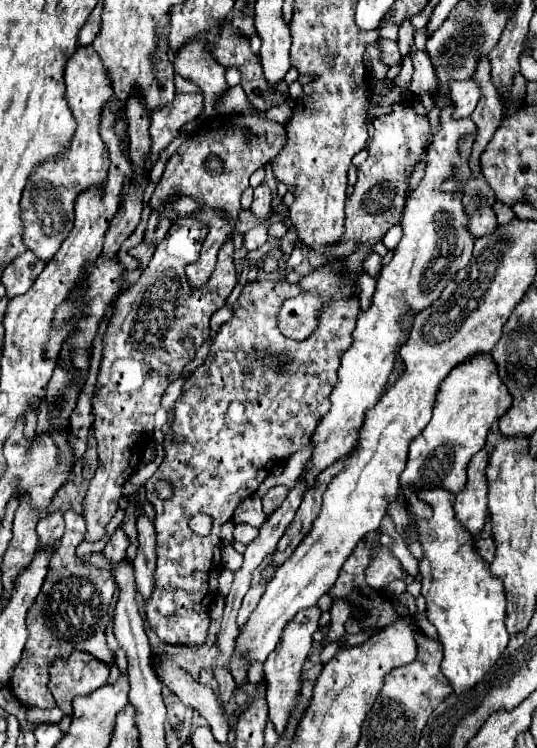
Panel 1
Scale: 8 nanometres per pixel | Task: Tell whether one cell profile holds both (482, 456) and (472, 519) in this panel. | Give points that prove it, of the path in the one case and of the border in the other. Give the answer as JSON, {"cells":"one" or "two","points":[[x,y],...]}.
{"cells":"one","points":[[471,502],[474,520]]}

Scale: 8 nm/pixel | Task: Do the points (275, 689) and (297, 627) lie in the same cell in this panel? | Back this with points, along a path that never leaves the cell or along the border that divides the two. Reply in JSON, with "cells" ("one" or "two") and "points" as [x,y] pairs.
{"cells":"one","points":[[274,682],[282,675],[287,661]]}

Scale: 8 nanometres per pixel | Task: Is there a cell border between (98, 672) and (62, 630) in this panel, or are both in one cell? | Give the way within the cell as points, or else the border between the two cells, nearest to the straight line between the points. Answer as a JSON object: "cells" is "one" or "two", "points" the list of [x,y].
{"cells":"two","points":[[56,707],[52,692],[48,688],[48,668],[54,658],[68,658],[74,650],[83,650],[88,651],[102,662],[111,665]]}

